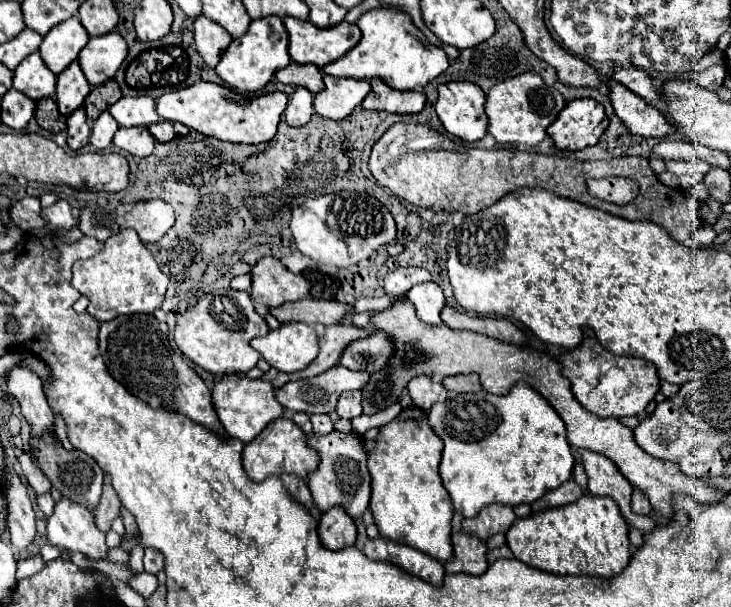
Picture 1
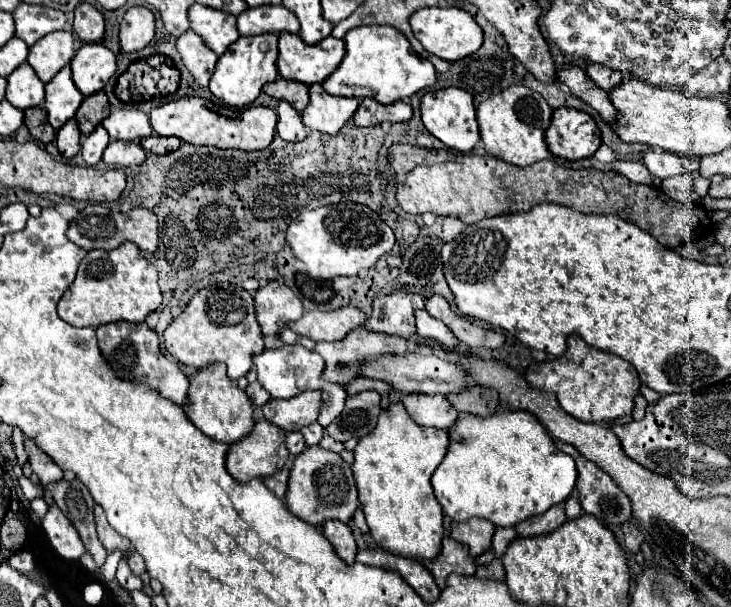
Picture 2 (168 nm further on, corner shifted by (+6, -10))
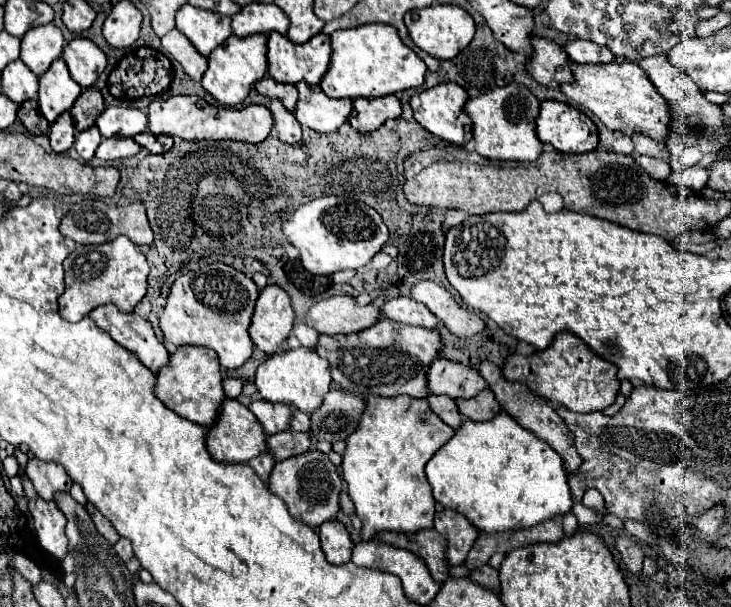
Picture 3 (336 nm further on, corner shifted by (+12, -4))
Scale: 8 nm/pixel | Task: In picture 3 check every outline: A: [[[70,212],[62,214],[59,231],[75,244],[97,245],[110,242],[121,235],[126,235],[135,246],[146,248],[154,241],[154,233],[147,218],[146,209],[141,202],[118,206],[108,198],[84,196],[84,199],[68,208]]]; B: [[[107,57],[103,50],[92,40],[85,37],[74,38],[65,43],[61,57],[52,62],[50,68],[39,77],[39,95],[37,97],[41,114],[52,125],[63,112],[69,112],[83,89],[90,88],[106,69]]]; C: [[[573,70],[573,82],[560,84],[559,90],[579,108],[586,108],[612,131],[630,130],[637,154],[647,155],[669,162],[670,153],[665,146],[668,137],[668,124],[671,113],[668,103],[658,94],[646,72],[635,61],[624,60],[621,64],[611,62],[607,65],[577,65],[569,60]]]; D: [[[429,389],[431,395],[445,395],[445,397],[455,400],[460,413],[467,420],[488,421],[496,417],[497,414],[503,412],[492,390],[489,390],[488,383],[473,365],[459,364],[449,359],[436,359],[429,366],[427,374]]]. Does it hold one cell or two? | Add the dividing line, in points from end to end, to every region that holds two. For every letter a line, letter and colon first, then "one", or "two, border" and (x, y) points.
A: one
B: two, border (61, 57), (69, 75), (82, 89)
C: two, border (633, 133), (643, 133), (664, 143)
D: two, border (487, 389), (481, 390), (472, 397), (458, 398), (455, 401)

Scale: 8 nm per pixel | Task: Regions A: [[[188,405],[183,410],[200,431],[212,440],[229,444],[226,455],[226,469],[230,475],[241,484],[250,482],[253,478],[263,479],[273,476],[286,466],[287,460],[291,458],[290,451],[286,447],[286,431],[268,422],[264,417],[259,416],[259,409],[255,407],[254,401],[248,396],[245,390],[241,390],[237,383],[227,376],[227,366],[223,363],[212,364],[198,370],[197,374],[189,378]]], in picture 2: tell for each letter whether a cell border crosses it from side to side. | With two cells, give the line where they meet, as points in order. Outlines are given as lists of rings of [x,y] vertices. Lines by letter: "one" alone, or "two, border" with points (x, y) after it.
A: two, border (258, 415), (253, 428), (244, 437), (229, 444)

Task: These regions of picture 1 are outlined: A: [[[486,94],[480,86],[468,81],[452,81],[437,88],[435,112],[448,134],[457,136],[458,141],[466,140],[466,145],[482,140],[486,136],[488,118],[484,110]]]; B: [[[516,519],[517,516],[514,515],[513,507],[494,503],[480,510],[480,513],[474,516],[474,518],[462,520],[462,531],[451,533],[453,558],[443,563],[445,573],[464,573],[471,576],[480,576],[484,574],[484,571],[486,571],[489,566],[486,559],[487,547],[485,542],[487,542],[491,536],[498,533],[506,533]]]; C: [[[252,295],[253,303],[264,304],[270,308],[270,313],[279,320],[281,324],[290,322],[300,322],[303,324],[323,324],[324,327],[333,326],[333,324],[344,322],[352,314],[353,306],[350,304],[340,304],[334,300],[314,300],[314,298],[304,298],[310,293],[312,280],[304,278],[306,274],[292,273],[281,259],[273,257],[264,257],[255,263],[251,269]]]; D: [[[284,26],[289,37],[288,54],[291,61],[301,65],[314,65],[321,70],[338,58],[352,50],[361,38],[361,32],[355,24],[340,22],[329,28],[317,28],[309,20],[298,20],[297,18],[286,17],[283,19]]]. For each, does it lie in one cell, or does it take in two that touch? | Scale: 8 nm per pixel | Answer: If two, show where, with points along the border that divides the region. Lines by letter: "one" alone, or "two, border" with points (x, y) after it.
A: one
B: two, border (462, 531), (476, 535), (484, 543)
C: two, border (303, 298), (297, 301), (289, 301), (270, 309)
D: one

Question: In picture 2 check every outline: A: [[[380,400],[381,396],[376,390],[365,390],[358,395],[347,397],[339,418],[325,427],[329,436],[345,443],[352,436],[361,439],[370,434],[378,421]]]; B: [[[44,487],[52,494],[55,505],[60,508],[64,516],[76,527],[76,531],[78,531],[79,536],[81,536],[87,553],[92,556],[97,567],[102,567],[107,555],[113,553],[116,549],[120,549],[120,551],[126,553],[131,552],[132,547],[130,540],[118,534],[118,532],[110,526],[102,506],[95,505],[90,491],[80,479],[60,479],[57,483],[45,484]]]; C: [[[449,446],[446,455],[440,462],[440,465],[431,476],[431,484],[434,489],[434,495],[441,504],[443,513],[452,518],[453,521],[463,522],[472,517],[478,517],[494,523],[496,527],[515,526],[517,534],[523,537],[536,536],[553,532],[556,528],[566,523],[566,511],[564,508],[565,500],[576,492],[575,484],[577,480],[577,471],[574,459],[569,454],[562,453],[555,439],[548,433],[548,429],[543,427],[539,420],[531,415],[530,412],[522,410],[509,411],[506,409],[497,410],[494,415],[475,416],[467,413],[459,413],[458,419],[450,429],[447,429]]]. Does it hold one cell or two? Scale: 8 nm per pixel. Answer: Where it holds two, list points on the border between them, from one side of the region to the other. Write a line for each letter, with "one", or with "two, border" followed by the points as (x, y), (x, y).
A: one
B: two, border (95, 505), (92, 512), (96, 536), (107, 554)
C: two, border (563, 503), (556, 503), (540, 514), (532, 515), (514, 525)

